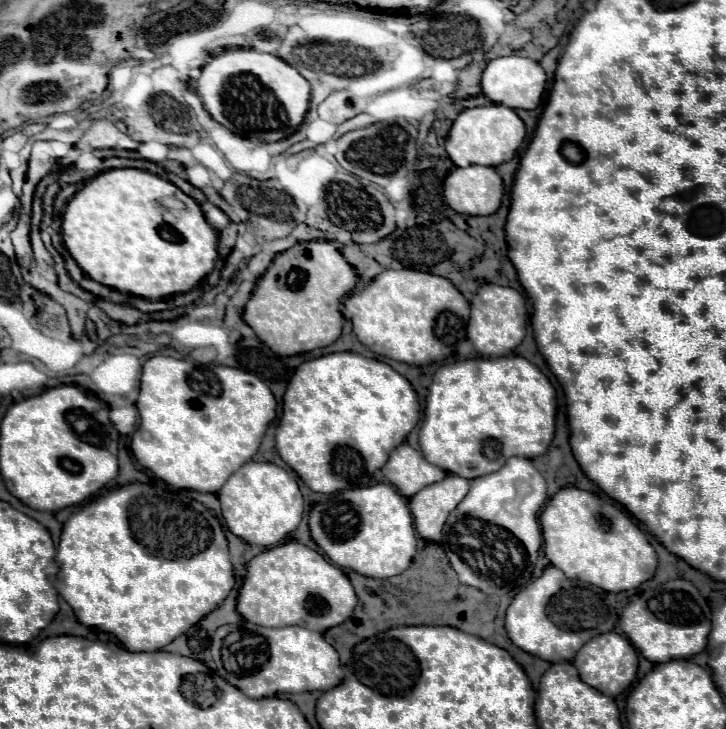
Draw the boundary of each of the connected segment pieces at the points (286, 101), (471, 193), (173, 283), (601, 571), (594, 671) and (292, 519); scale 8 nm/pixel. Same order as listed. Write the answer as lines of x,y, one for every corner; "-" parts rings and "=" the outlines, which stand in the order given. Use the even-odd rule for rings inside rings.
228,48
224,54
214,56
202,66
196,92
216,122
258,142
278,142
292,136
310,104
310,84
294,66
252,48
=
454,168
444,182
444,196
452,210
468,216
488,216
500,208
502,178
494,168
=
138,168
106,170
88,180
86,186
80,188
66,204
62,218
62,238
72,258
92,280
120,292
142,296
146,300
160,300
192,290
206,274
210,274
218,258
218,234
204,220
204,214
196,202
192,198
188,200
184,192
180,196
180,190
172,182
-
164,198
180,200
180,204
186,206
184,210
172,210
164,204
=
576,486
558,490
542,510
540,526
546,558
568,578
584,580
606,592
624,592
638,588
656,572
658,558
642,530
622,508
602,502
592,492
=
606,632
606,634
600,634
600,636
592,638
588,644
584,644
584,648
580,648
580,652
576,654
572,664
578,668
580,678
586,684
590,684
592,688
604,692
606,696
618,696
626,688
630,688
630,684
636,678
638,654
636,654
634,646
622,634
=
246,462
226,480
218,492
218,500
222,504
222,516
230,532
256,546
280,544
298,528
304,512
304,500
298,482
284,468
272,462

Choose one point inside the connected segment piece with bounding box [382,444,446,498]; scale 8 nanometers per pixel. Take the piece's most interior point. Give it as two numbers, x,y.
406,468

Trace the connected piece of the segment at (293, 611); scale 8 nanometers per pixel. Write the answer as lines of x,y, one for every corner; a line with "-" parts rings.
290,540
258,554
248,562
248,576
240,588
238,612
252,624
264,628
304,626
324,632
352,616
358,604
356,592
346,574
322,554

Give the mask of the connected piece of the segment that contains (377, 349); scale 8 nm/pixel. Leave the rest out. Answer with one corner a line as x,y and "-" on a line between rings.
384,270
362,292
344,302
344,316
352,320
354,334
374,354
422,366
452,356
456,342
464,338
470,304
458,288
442,278
420,270

